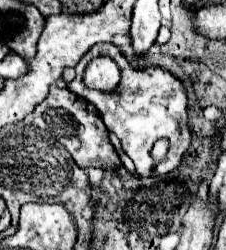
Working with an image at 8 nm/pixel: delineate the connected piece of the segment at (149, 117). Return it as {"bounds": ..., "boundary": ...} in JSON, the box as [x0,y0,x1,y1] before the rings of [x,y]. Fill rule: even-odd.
{"bounds":[67,44,193,176],"boundary":[[[95,44],[95,46],[91,46],[89,54],[85,54],[79,60],[75,70],[77,70],[77,76],[75,76],[75,80],[71,80],[67,84],[67,88],[73,94],[91,102],[99,110],[105,126],[121,140],[121,148],[133,160],[139,176],[167,174],[181,164],[183,156],[187,154],[187,150],[191,146],[193,134],[191,134],[191,128],[185,122],[187,120],[187,92],[183,88],[183,82],[177,76],[173,76],[171,72],[167,72],[159,66],[147,66],[147,68],[131,66],[115,44]],[[99,54],[115,58],[119,68],[123,70],[123,80],[119,82],[117,94],[91,94],[89,88],[83,86],[83,70]],[[161,136],[169,138],[169,142],[171,142],[169,154],[167,154],[165,162],[153,164],[153,160],[149,158],[149,150],[151,150],[153,142],[159,140]]]}

